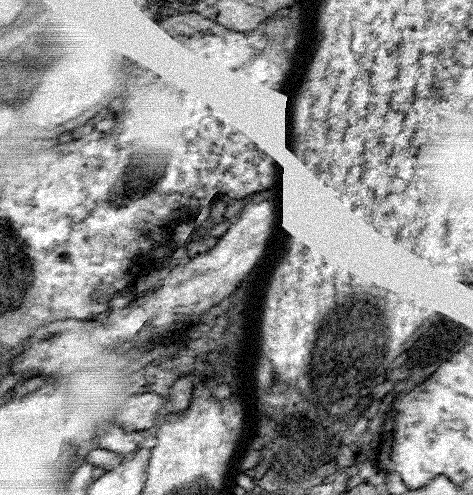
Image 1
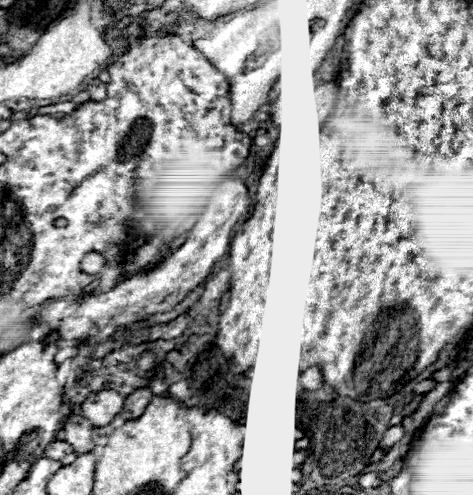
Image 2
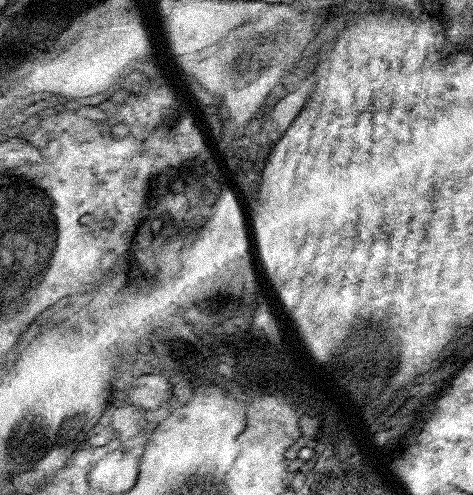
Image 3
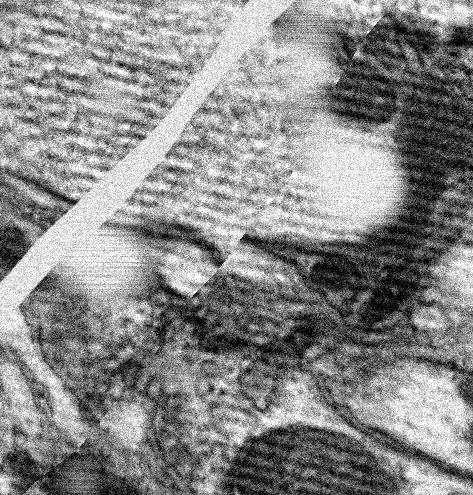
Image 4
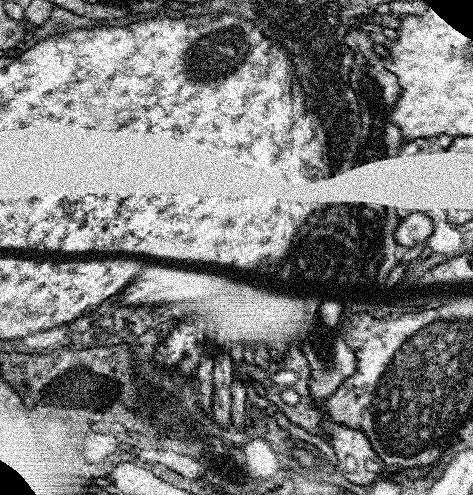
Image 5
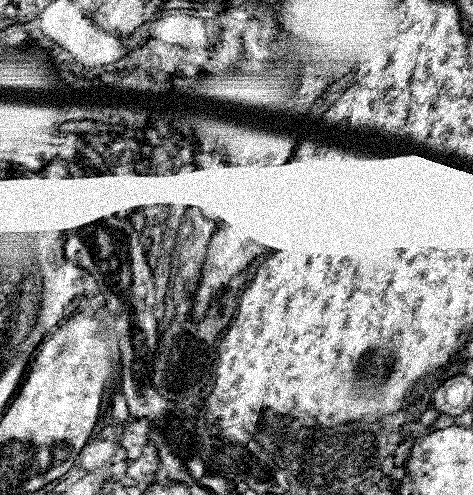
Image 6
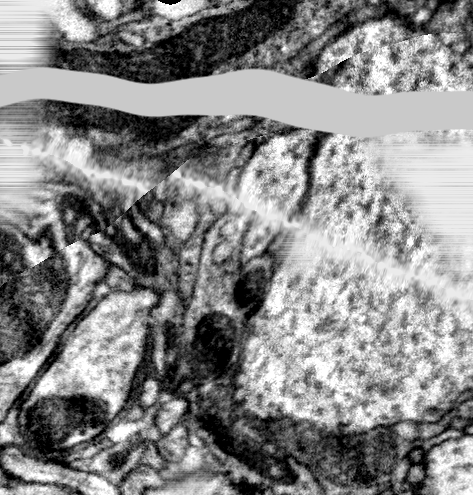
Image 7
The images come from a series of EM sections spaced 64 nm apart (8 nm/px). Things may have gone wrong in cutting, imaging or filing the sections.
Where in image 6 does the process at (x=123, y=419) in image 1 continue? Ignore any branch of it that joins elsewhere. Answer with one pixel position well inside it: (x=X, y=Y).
(x=135, y=438)

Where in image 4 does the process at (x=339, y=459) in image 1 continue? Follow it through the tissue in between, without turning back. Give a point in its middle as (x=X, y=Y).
(x=412, y=55)

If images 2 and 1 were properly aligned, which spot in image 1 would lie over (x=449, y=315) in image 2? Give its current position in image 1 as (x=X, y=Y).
(x=415, y=314)

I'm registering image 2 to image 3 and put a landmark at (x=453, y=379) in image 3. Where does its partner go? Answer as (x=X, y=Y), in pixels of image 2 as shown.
(x=466, y=376)

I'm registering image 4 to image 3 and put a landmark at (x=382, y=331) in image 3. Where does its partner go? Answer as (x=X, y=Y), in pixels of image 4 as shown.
(x=292, y=107)

